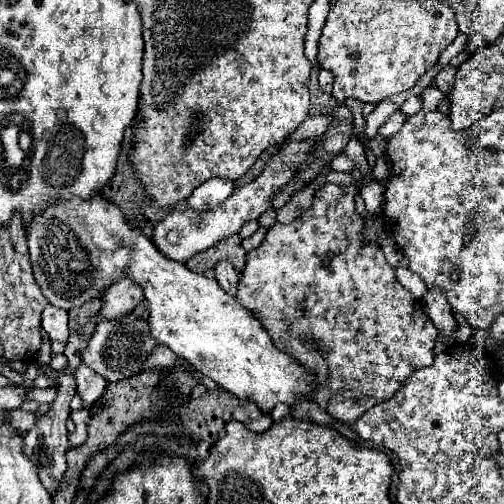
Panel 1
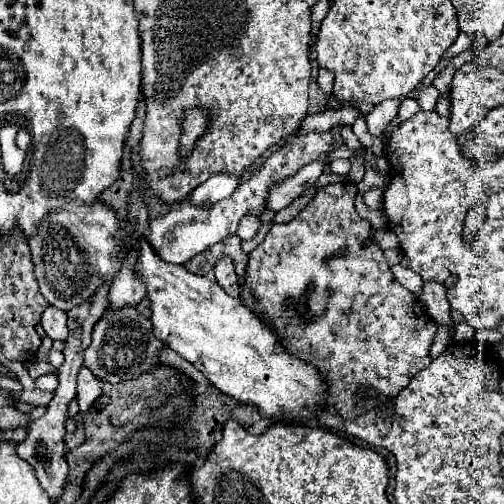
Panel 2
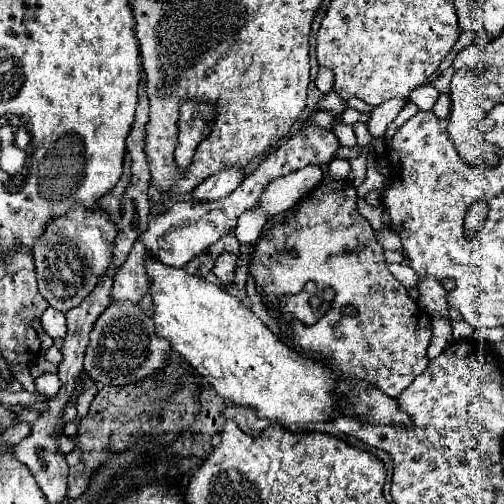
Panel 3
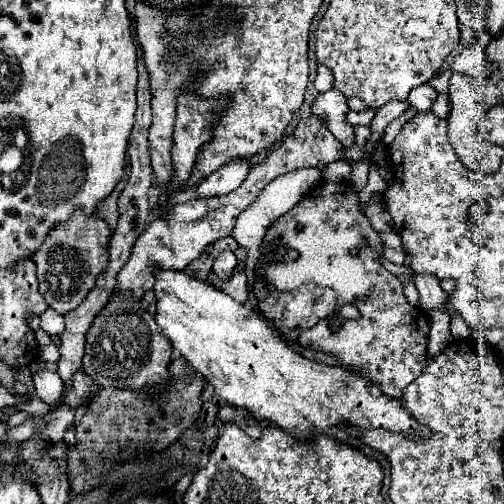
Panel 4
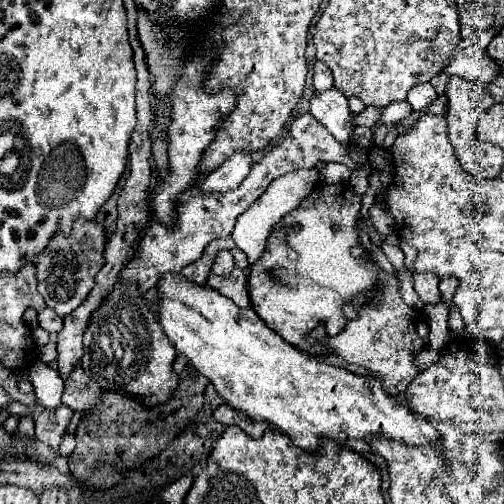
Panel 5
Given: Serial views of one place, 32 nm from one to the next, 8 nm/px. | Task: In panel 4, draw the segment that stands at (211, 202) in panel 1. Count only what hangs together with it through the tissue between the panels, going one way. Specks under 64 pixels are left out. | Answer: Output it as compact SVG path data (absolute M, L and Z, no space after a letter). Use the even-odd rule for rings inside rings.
M234 160L232 164L224 164L224 168L216 170L212 176L204 178L198 188L196 194L198 198L214 198L214 196L226 196L232 190L236 190L244 178L248 176L248 164L240 164L238 160Z

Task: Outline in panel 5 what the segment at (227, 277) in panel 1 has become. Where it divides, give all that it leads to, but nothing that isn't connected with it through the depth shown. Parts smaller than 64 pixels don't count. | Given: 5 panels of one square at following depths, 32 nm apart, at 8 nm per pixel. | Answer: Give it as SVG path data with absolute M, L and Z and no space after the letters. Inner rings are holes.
M222 250L212 266L212 272L218 276L230 276L230 272L234 270L234 256L230 250Z

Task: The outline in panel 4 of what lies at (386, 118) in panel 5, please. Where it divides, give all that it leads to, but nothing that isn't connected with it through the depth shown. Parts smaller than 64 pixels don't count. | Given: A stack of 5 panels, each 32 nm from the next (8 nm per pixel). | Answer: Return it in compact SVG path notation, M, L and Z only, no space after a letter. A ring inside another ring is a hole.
M390 100L388 104L384 104L380 110L376 110L372 122L370 122L370 130L372 130L372 136L378 140L382 138L384 134L384 128L394 120L398 118L406 108L410 108L408 100Z

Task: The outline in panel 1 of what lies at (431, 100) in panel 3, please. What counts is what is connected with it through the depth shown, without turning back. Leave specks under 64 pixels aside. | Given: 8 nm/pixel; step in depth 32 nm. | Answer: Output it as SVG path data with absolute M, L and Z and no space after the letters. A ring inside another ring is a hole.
M426 88L422 92L422 104L424 104L424 110L438 110L438 106L444 102L446 94L440 92L438 88Z

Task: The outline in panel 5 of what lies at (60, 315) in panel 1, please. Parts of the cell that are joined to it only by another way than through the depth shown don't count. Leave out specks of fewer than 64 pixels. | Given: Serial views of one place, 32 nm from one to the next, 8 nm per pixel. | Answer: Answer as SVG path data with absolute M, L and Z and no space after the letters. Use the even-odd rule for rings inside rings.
M46 308L46 310L42 310L40 314L38 314L38 324L46 330L46 332L50 332L50 334L58 334L62 328L64 328L64 320L60 318L60 316L56 316L56 312L52 312L52 308Z

